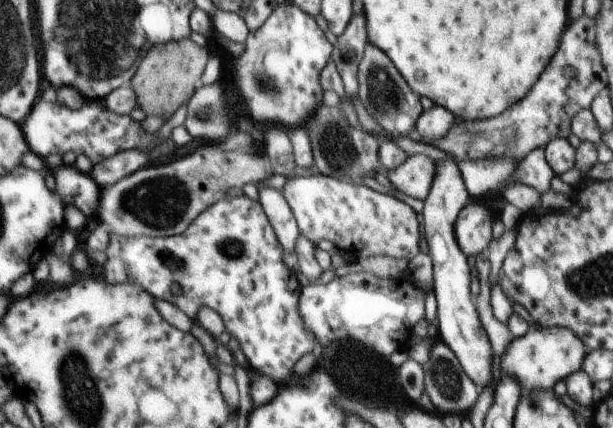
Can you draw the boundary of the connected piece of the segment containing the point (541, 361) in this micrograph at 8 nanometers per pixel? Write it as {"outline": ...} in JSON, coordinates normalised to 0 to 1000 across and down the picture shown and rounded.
{"outline":[[[920,764],[863,766],[850,787],[837,787],[824,825],[817,829],[817,871],[837,881],[856,914],[897,914],[905,895],[928,881],[951,857],[956,839],[949,792],[931,769]]]}

